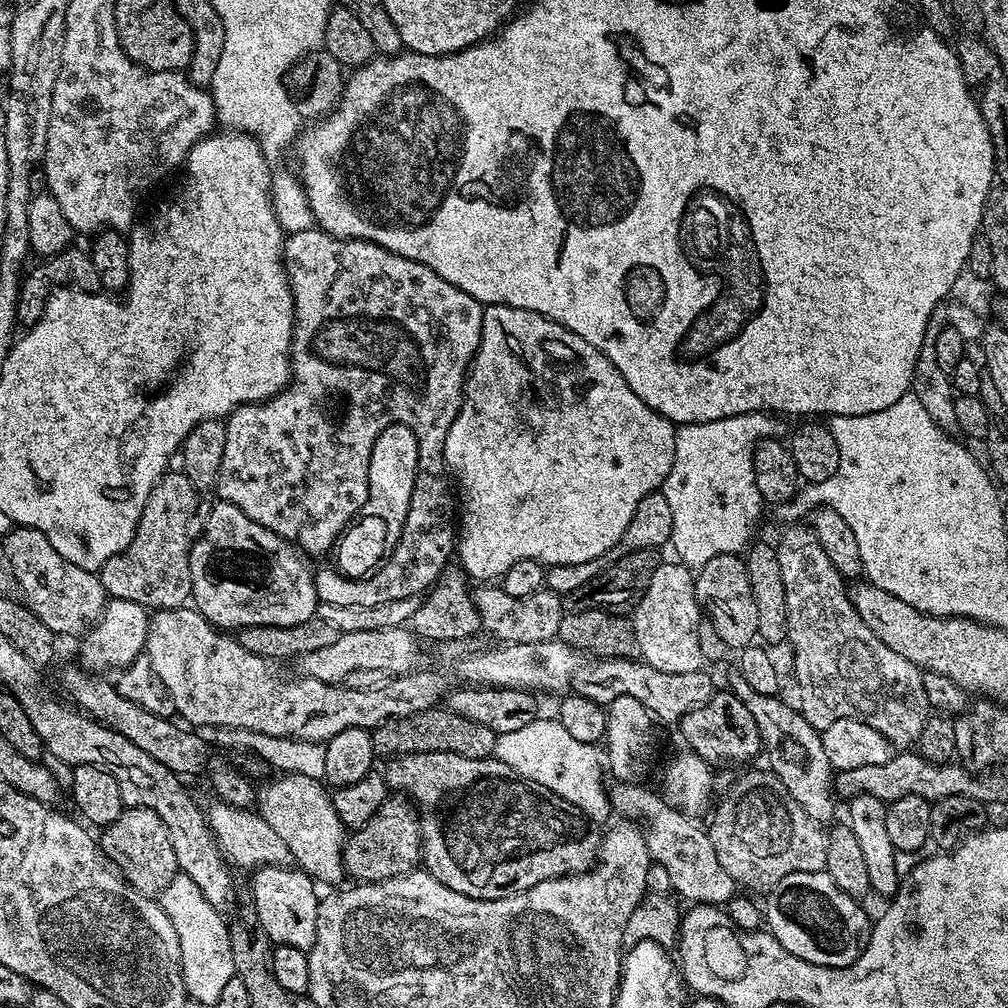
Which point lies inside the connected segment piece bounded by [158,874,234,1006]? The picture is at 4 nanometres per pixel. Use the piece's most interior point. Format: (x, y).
(207, 964)

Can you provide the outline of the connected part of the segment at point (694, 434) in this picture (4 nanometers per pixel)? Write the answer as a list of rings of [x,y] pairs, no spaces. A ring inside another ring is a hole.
[[[747,412],[730,418],[718,418],[714,422],[682,424],[677,427],[674,442],[674,466],[664,479],[662,491],[670,502],[670,514],[674,514],[674,526],[670,548],[676,551],[675,559],[689,569],[698,570],[710,558],[718,554],[740,554],[753,543],[752,531],[760,520],[762,501],[754,482],[754,454],[762,440],[779,437],[777,417],[767,412]]]

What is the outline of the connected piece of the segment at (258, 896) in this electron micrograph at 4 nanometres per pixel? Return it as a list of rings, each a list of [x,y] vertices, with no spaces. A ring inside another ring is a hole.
[[[295,866],[258,868],[251,876],[252,904],[256,907],[259,931],[273,945],[294,946],[303,952],[311,952],[318,934],[318,906],[321,902],[321,897],[316,896],[317,885],[312,877]]]

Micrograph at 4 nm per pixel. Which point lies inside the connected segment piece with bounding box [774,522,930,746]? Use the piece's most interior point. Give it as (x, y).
(833, 650)

